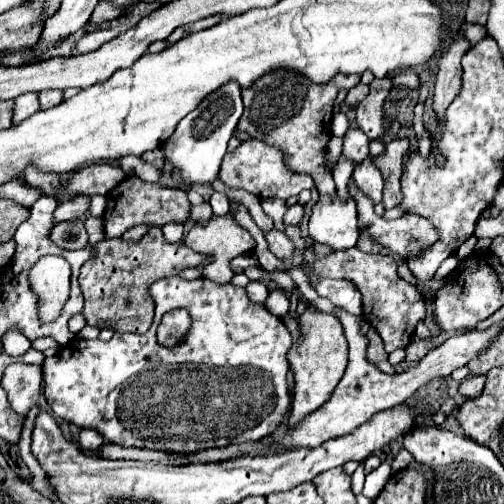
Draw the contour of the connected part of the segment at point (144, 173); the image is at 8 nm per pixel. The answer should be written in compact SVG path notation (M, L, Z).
M126 156L119 160L120 168L127 173L133 171L136 176L145 182L155 183L162 176L163 169L156 169L154 166L145 162L141 157Z

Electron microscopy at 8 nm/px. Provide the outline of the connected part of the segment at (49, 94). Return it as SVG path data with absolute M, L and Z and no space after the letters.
M40 91L38 97L40 97L40 105L42 105L42 109L48 109L48 107L58 105L58 103L64 99L62 95L64 95L62 91Z

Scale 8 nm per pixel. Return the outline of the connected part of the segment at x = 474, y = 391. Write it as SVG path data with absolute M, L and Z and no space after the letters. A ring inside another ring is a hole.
M466 377L460 385L460 393L464 397L478 397L484 389L484 383L486 383L486 377Z

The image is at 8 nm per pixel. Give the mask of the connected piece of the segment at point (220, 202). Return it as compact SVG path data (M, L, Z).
M214 192L209 200L213 214L216 216L224 216L230 211L230 202L226 194Z

